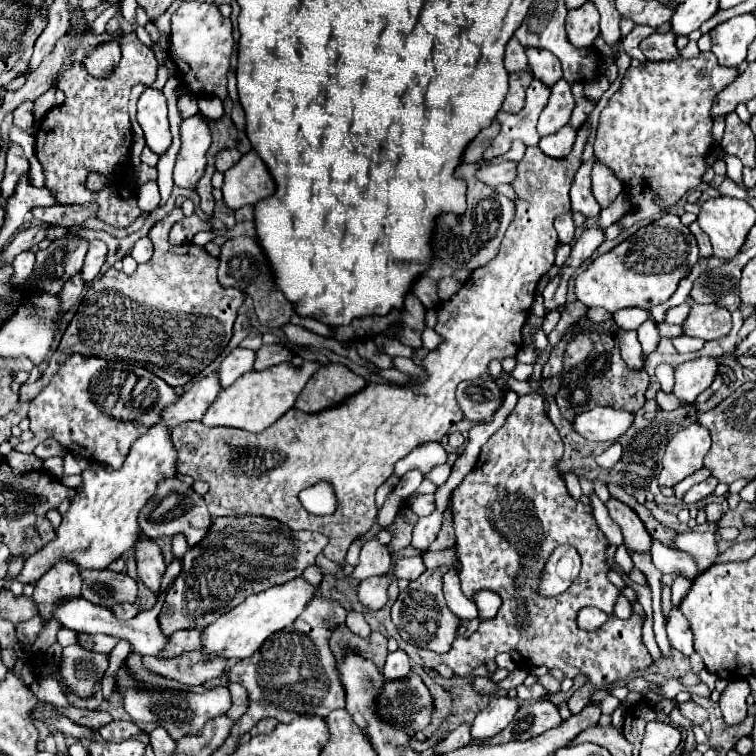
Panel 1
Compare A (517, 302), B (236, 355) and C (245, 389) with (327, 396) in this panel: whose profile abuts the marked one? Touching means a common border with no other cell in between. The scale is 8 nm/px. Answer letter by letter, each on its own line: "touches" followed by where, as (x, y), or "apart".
A: touches (331, 406)
B: apart
C: touches (304, 385)

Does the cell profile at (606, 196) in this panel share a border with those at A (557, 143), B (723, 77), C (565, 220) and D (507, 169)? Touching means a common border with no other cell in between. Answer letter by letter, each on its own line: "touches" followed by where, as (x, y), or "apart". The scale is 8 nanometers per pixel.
A: apart
B: touches (612, 171)
C: apart
D: apart

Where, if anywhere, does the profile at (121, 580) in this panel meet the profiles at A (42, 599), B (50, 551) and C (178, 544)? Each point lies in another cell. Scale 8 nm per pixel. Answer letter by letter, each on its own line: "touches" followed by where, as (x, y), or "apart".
A: touches (81, 582)
B: touches (93, 569)
C: apart

